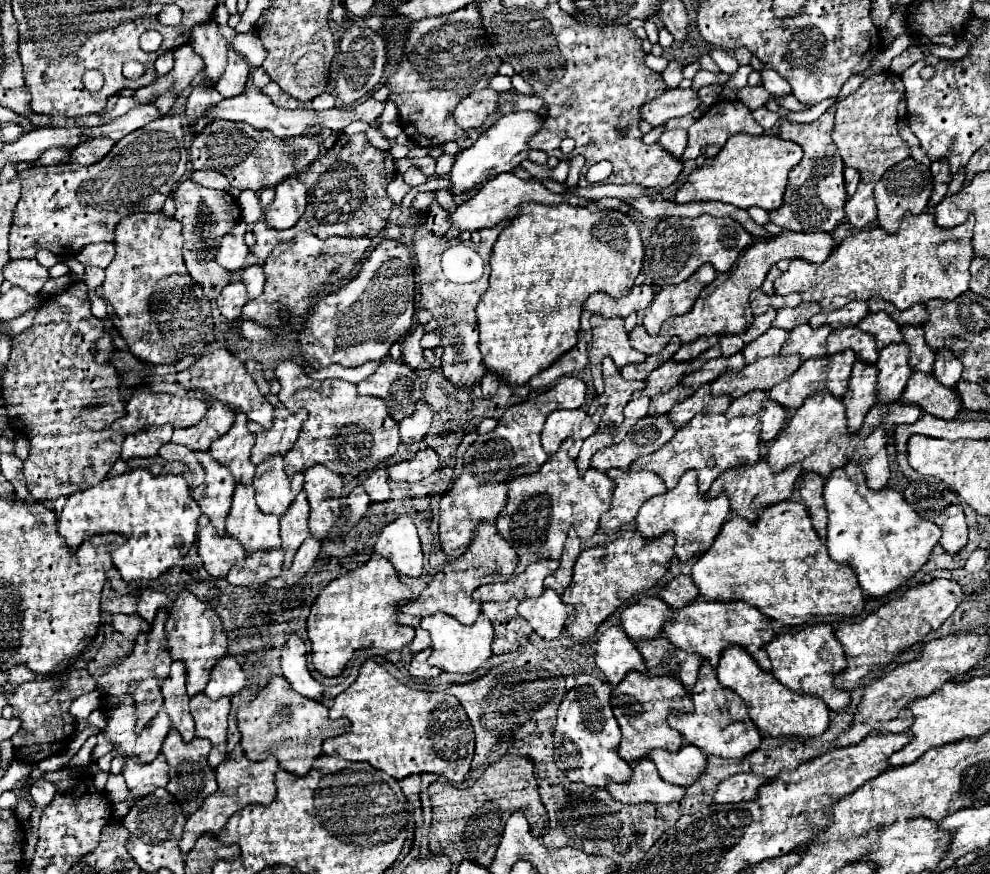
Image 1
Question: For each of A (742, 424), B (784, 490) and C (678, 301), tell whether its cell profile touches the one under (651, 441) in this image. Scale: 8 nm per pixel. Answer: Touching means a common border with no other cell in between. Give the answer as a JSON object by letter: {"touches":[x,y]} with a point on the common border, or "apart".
{"A":{"touches":[654,451]},"B":"apart","C":"apart"}

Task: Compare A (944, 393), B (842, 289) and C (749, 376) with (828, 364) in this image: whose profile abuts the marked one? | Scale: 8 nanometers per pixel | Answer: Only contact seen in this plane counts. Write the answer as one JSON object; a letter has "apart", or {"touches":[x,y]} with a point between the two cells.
{"A":"apart","B":"apart","C":{"touches":[787,377]}}

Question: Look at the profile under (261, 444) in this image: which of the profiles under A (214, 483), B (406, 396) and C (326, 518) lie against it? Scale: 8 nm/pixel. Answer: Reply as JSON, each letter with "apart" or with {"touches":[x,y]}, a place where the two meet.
{"A":"apart","B":"apart","C":"apart"}

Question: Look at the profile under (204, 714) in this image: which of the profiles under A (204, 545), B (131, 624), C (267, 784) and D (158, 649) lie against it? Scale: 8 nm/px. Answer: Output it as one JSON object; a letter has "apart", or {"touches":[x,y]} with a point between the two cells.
{"A":"apart","B":"apart","C":{"touches":[221,762]},"D":"apart"}

